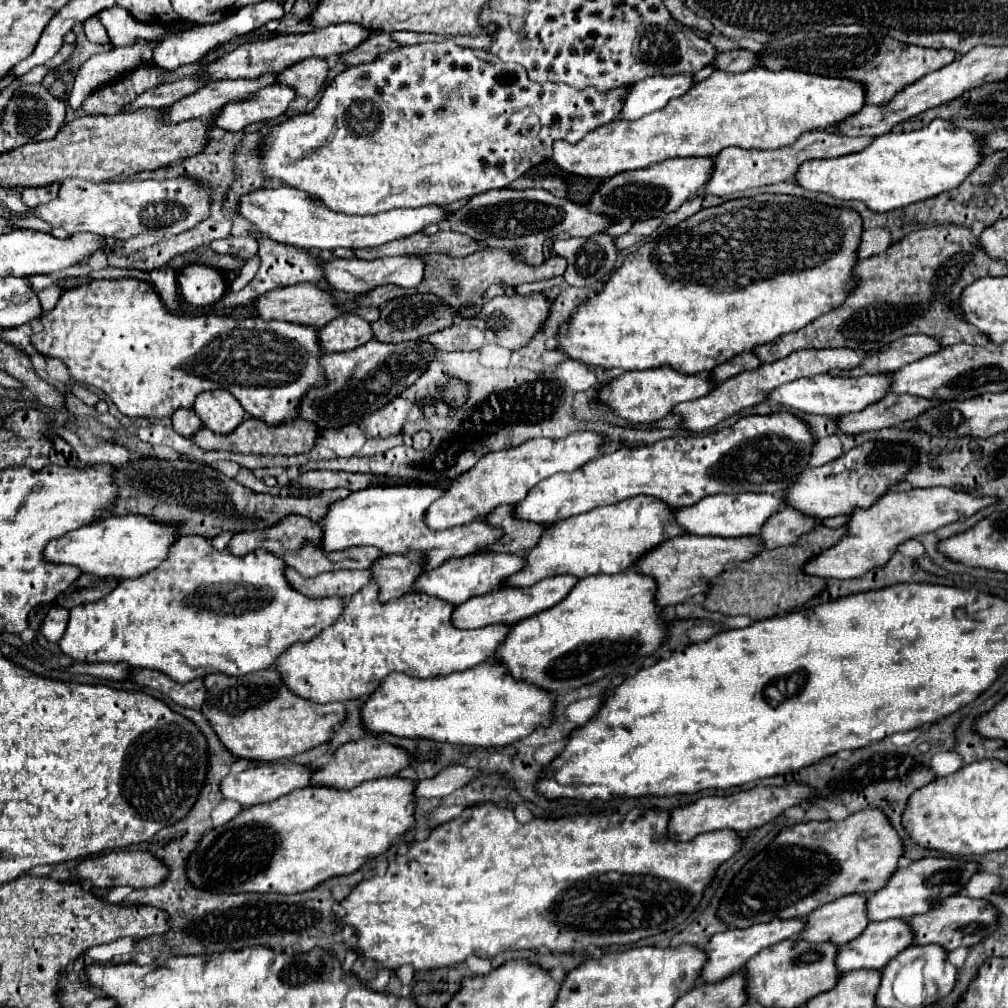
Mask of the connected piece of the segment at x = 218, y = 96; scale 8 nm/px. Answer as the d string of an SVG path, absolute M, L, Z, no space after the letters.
M264 75L260 79L224 79L224 81L210 81L198 93L192 93L190 97L184 97L182 101L170 105L164 109L164 121L168 123L180 123L190 119L206 119L208 115L216 113L222 105L230 101L238 101L246 97L248 93L254 93L266 85L274 85L276 75Z

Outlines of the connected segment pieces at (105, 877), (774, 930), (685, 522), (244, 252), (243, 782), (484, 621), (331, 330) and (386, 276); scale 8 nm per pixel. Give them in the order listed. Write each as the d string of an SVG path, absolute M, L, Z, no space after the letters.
M110 851L98 857L80 861L80 865L74 869L74 875L102 889L110 889L118 885L128 885L138 889L138 887L154 887L162 883L162 879L168 877L168 869L162 865L162 861L156 861L156 857L146 851Z
M774 919L770 923L758 923L758 925L750 925L746 929L728 929L724 933L716 933L710 937L710 941L702 947L702 951L706 953L706 965L702 967L700 979L704 983L714 983L720 979L730 977L732 973L740 971L748 959L752 959L756 953L760 953L762 949L776 945L784 939L792 939L794 935L798 935L802 931L802 919Z
M742 493L742 495L710 495L702 501L680 507L674 511L674 519L690 535L710 535L710 537L748 537L760 533L764 521L784 507L782 497L768 493Z
M252 235L218 239L218 241L212 241L210 247L216 253L226 253L226 255L232 255L232 257L242 259L242 261L248 261L248 259L252 259L258 253L258 241Z
M264 763L252 769L246 769L242 773L236 775L226 775L220 781L220 793L224 799L232 799L244 807L252 807L258 803L268 803L274 801L294 789L306 787L310 783L310 775L312 771L304 765L296 765L296 763Z
M558 575L558 577L542 579L542 581L538 581L538 585L532 585L526 589L504 587L504 589L498 589L498 593L484 593L482 597L474 597L470 601L464 601L462 605L456 605L454 613L452 613L452 625L456 629L480 629L480 627L496 625L496 623L512 625L524 617L532 617L540 611L554 607L558 601L562 601L572 591L576 581L578 579L572 575Z
M344 313L334 321L326 323L320 331L320 349L330 351L350 351L360 345L366 345L374 333L368 321L354 313Z
M380 257L374 261L364 259L332 259L322 263L326 283L344 293L368 293L380 285L398 285L398 287L416 287L424 275L424 263L414 257Z

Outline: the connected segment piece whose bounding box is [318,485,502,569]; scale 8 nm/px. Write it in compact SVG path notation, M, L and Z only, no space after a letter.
M386 485L386 487L366 487L350 493L342 501L334 501L324 517L318 521L322 529L320 547L326 551L340 551L352 545L370 545L380 549L384 555L422 551L426 565L424 569L434 569L450 557L464 557L476 553L480 547L496 543L500 531L488 527L484 521L458 525L446 531L432 531L422 521L426 509L432 501L442 495L442 489L422 487L422 485Z

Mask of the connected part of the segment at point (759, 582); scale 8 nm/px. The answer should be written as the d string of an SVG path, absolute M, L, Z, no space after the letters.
M820 525L818 529L802 535L794 545L776 547L772 551L764 549L750 561L722 571L720 577L708 579L708 591L704 593L702 607L706 611L718 611L722 615L748 615L754 621L792 611L794 607L806 603L824 589L824 579L802 573L802 565L822 549L832 547L844 533L846 529L842 527L828 529Z

